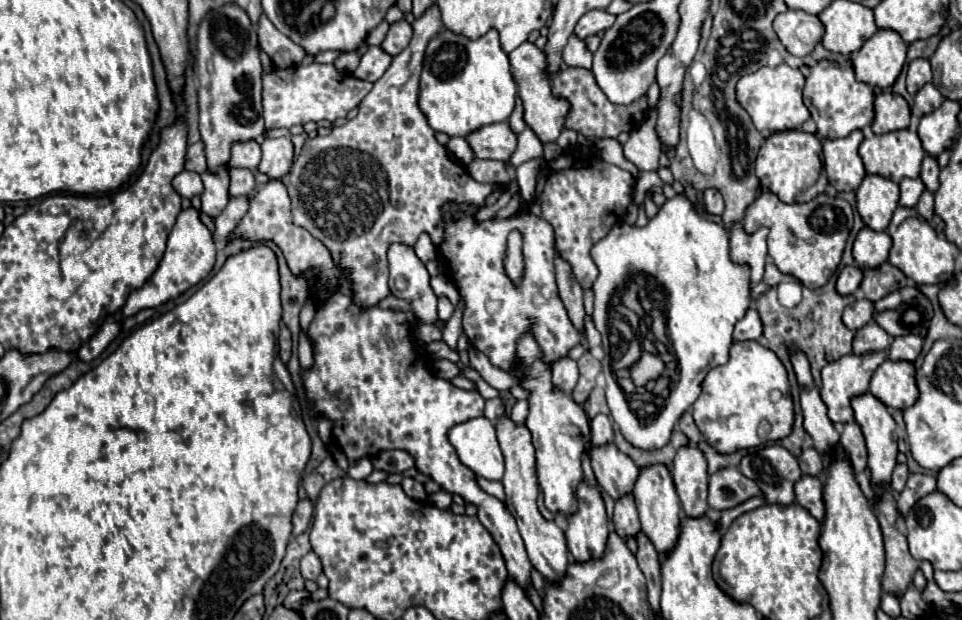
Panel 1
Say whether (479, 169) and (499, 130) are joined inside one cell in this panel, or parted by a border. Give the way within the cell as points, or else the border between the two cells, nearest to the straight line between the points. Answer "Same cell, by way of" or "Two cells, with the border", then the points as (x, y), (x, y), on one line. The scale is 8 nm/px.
Two cells, with the border (474, 157), (498, 160), (505, 163)

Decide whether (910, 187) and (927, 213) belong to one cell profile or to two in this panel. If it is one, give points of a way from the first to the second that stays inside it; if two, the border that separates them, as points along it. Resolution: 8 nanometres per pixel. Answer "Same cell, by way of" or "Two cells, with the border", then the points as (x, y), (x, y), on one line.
Two cells, with the border (915, 207), (917, 205), (917, 202), (919, 201), (919, 198), (921, 197), (921, 194), (925, 192), (926, 189)

